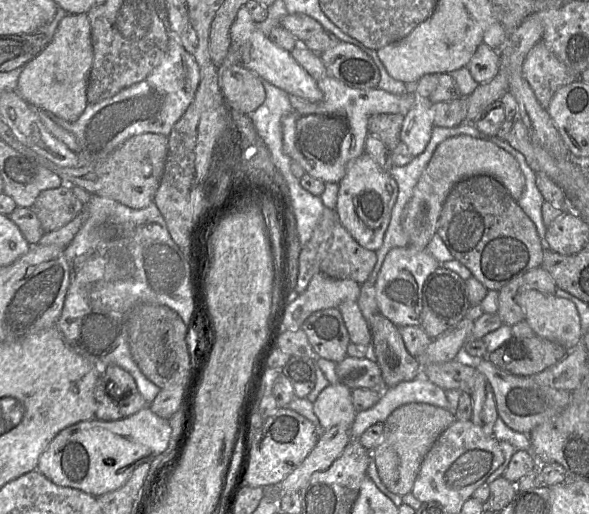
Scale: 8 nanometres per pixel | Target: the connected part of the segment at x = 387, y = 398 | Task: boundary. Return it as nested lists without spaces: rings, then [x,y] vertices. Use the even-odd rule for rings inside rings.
[[[420,373],[411,381],[401,382],[393,387],[379,388],[379,401],[370,409],[360,411],[351,426],[351,439],[359,439],[361,434],[376,423],[384,423],[398,407],[408,403],[427,403],[449,410],[446,392],[430,382]]]

